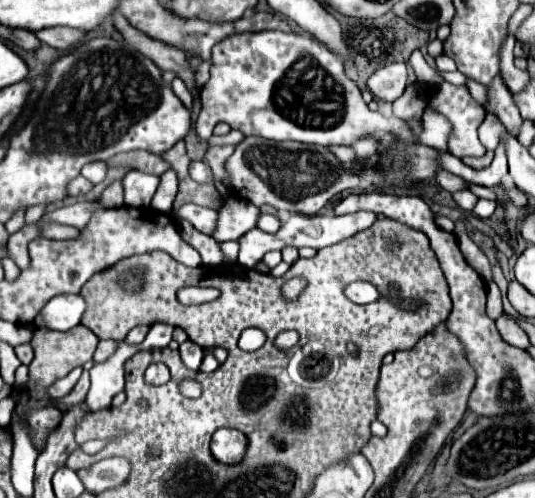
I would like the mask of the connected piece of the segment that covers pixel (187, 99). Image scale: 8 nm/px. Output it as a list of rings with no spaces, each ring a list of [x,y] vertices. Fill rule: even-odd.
[[[177,77],[177,79],[173,79],[173,91],[175,91],[175,95],[183,101],[183,105],[185,107],[189,107],[191,109],[191,105],[193,105],[193,99],[191,99],[191,93],[187,91],[187,87],[185,87],[185,83]]]

